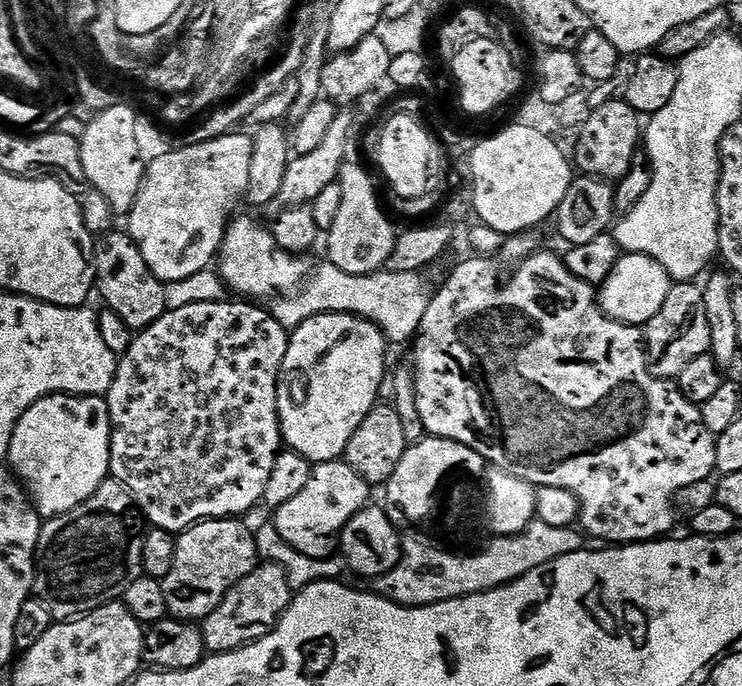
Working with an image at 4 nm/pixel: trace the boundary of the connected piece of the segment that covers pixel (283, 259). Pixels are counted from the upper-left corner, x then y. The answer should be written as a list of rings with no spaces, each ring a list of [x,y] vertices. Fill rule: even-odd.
[[[237,215],[235,219],[229,223],[228,228],[224,232],[224,240],[220,244],[218,253],[218,273],[224,281],[224,285],[229,293],[237,292],[237,297],[247,298],[252,302],[268,302],[273,298],[287,297],[289,294],[295,293],[313,271],[314,264],[308,261],[307,255],[295,256],[293,252],[282,250],[282,246],[278,246],[278,242],[274,242],[271,227],[259,224],[256,220],[251,220],[248,216]]]

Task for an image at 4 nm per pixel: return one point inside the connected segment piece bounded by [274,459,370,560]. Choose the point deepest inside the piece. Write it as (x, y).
(311, 522)

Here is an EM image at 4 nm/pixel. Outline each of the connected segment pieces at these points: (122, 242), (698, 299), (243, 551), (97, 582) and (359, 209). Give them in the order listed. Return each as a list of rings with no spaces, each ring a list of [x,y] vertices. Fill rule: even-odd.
[[[113,230],[96,245],[96,288],[105,300],[107,311],[118,314],[126,326],[134,330],[149,328],[169,311],[165,281],[152,273],[146,258],[138,250],[131,236],[124,230]]]
[[[696,282],[673,283],[658,314],[644,328],[644,347],[648,350],[648,369],[663,380],[675,381],[694,358],[710,352],[710,322],[706,322],[704,289]]]
[[[240,518],[226,520],[203,520],[201,524],[195,524],[175,537],[176,549],[173,556],[173,568],[162,580],[162,604],[168,607],[167,615],[177,620],[191,620],[203,622],[206,617],[215,610],[226,598],[226,594],[246,574],[256,569],[258,555],[256,553],[256,538],[253,529],[244,525]]]
[[[114,479],[103,480],[98,486],[98,490],[94,490],[94,494],[90,494],[90,498],[86,498],[86,502],[82,502],[78,506],[74,506],[74,510],[70,510],[61,516],[53,516],[43,521],[40,529],[40,537],[38,538],[38,546],[36,547],[36,582],[34,585],[35,599],[44,600],[44,604],[53,612],[57,621],[63,622],[69,618],[82,616],[86,612],[93,612],[95,608],[101,608],[103,604],[115,604],[125,594],[126,589],[130,586],[130,582],[134,582],[139,576],[145,575],[143,570],[143,544],[146,535],[146,521],[139,508],[136,507],[136,499],[126,490],[126,486],[122,486],[122,482]]]
[[[345,162],[340,168],[338,183],[342,190],[342,203],[334,218],[334,226],[330,226],[326,233],[327,263],[347,274],[374,275],[387,265],[390,254],[394,254],[398,228],[388,221],[388,216],[376,197],[376,184],[362,165]]]

